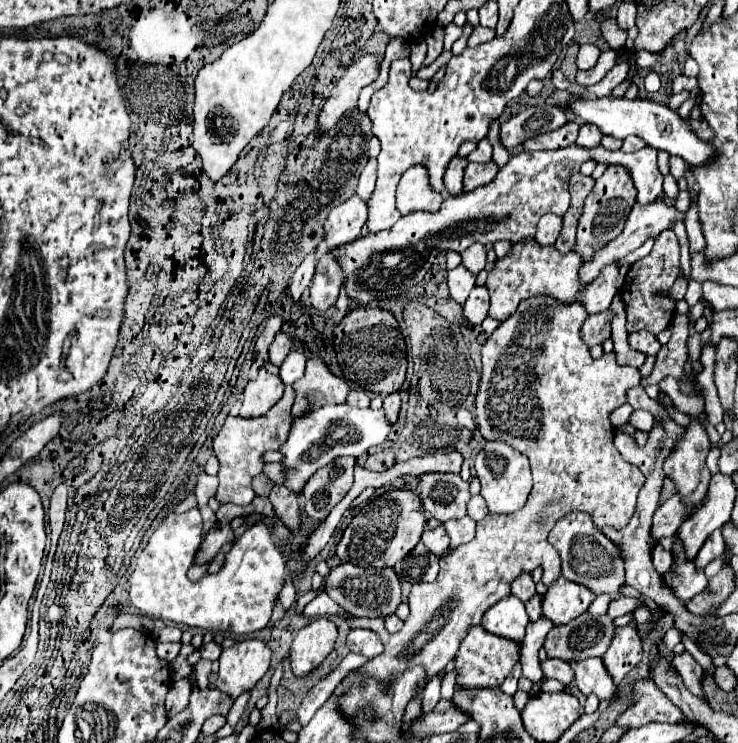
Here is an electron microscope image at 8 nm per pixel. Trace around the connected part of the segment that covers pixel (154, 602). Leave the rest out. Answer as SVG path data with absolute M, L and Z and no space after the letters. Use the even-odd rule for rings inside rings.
M199 509L167 515L137 557L135 569L129 577L131 605L147 617L203 631L245 635L265 629L271 621L273 601L287 577L287 559L281 547L271 539L269 527L265 523L251 525L239 539L235 539L233 549L227 553L225 565L217 575L205 575L199 583L191 583L187 579L187 569L201 545L201 533L203 521Z

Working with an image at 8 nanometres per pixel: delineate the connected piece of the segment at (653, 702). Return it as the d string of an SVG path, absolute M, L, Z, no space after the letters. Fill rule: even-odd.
M647 679L647 681L635 681L635 699L633 705L629 705L617 719L617 725L629 725L629 727L643 727L647 723L659 721L659 723L683 723L685 715L675 707L659 687Z

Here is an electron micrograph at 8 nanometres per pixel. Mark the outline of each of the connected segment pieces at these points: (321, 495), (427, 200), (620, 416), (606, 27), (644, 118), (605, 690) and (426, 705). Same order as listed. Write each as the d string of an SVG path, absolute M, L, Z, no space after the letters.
M339 457L321 467L303 487L303 513L315 521L325 521L331 509L353 485L353 457Z
M421 165L411 167L403 173L397 185L397 211L401 215L409 215L413 211L439 211L443 203L443 195L435 193L429 187L427 169Z
M621 405L621 407L617 407L615 411L611 411L611 425L613 427L619 427L619 425L625 425L627 421L629 421L629 415L631 415L631 411L633 411L633 407L631 405Z
M606 19L601 25L601 32L610 48L613 50L625 46L627 31L619 28L616 19Z
M603 97L603 99L577 99L569 103L569 109L587 123L593 123L601 129L603 135L611 135L617 139L625 139L629 135L641 137L649 147L667 151L669 155L677 155L685 159L689 165L707 165L715 159L715 147L709 141L701 141L695 131L691 129L689 121L683 119L677 111L669 109L667 105L645 101L645 99L625 99L625 97Z
M581 659L581 661L569 661L573 673L575 673L575 685L581 693L589 695L595 693L601 701L609 699L615 693L615 683L611 681L605 665L601 659Z
M435 675L435 679L431 679L423 691L423 711L419 717L427 715L437 705L439 699L441 699L441 679L439 675Z

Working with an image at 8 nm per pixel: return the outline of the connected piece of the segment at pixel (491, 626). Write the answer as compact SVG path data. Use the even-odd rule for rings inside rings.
M515 595L501 599L493 607L489 607L481 619L481 627L493 635L507 637L515 643L521 643L527 627L527 611L525 603L521 603Z

